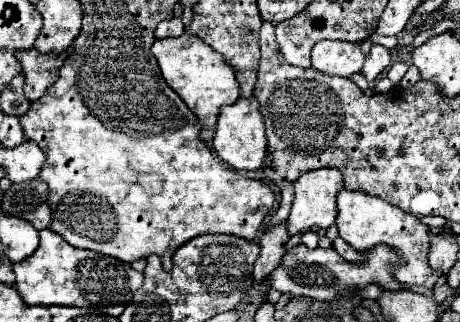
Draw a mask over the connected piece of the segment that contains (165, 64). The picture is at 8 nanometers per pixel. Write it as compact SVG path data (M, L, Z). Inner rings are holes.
M183 32L179 38L161 38L155 40L151 48L153 56L159 62L159 68L163 72L163 78L169 86L175 88L179 98L195 112L195 116L201 122L199 138L203 142L211 142L215 134L215 124L219 116L219 108L223 104L235 104L239 98L239 84L235 80L235 70L227 64L223 56L213 52L207 44L203 44L197 36L191 36L189 32Z

